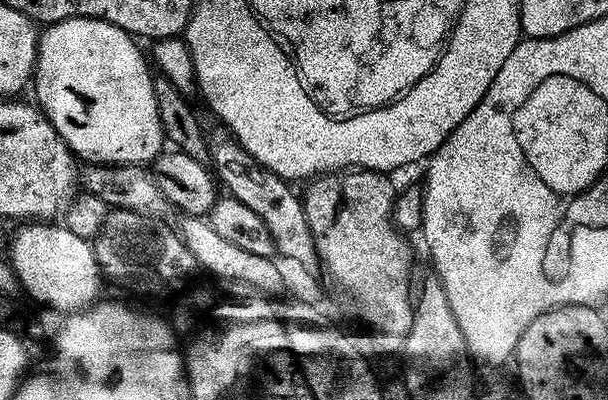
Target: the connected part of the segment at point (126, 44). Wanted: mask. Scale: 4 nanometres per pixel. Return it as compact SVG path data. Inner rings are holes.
M71 16L67 20L58 20L56 24L48 24L38 33L39 38L39 50L35 54L35 70L33 73L33 85L35 84L35 96L34 99L37 101L38 107L41 109L44 116L46 116L47 121L50 122L53 127L57 130L57 134L64 142L67 143L67 147L71 149L72 153L80 161L83 162L94 162L99 165L122 165L122 164L139 164L139 165L150 165L154 161L155 157L159 155L160 152L164 151L165 148L165 137L163 135L163 127L161 126L161 118L157 114L157 98L155 97L155 80L153 79L152 69L149 67L147 69L147 64L143 61L143 56L139 53L139 48L137 45L136 37L132 36L131 33L121 30L115 24L110 24L108 20L97 20L93 16Z

